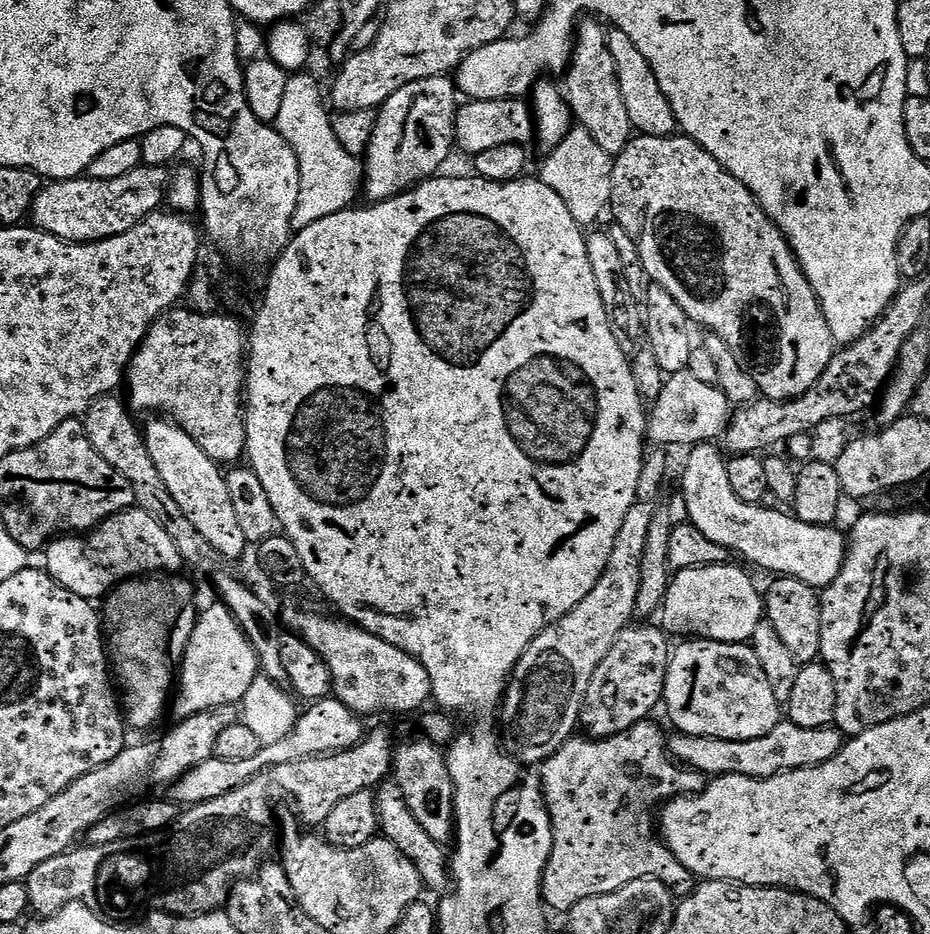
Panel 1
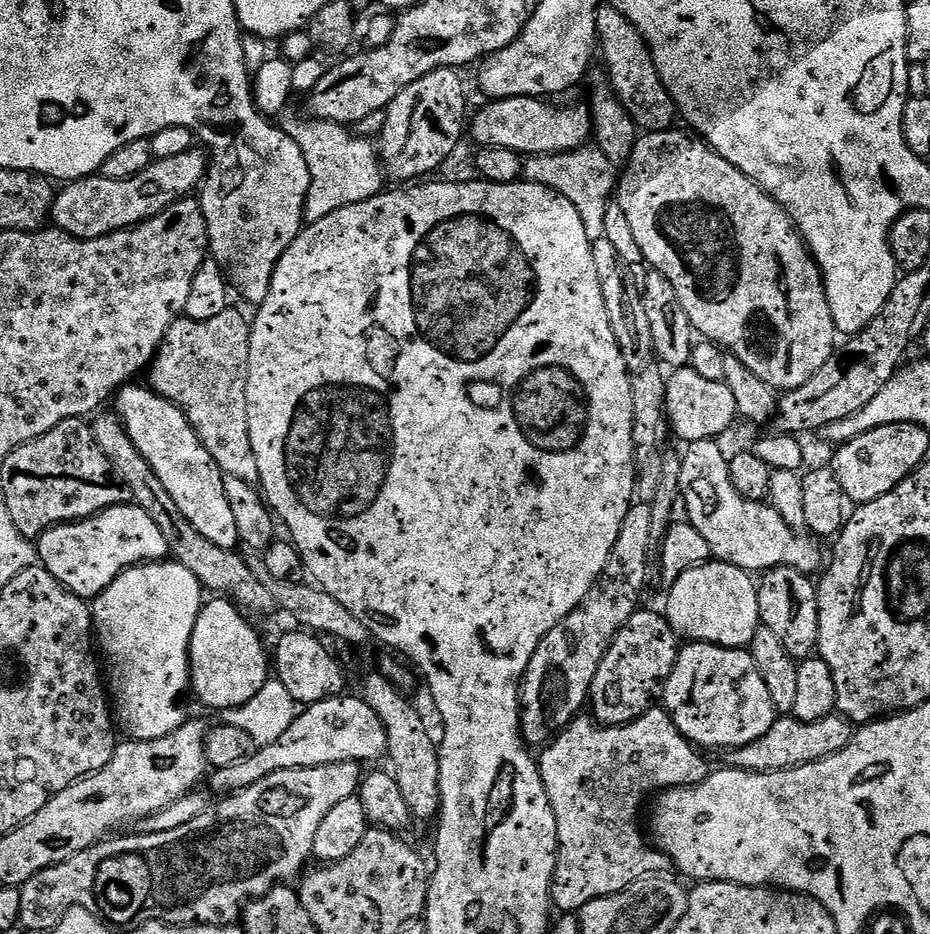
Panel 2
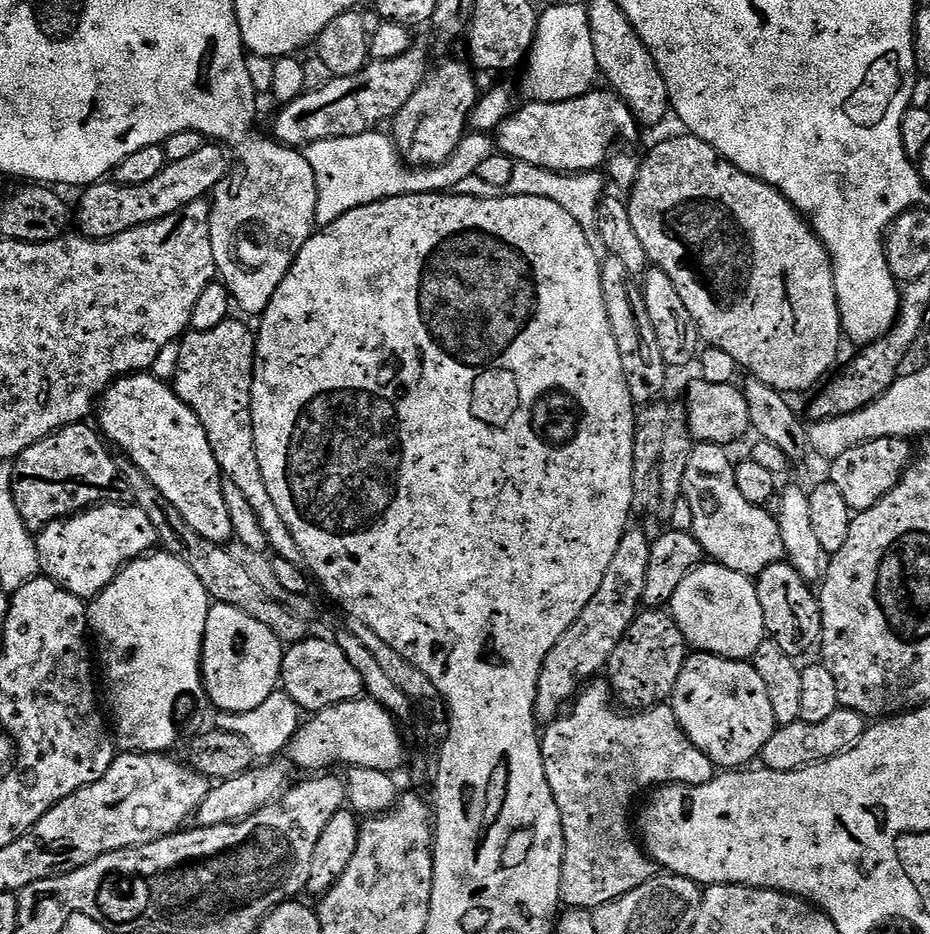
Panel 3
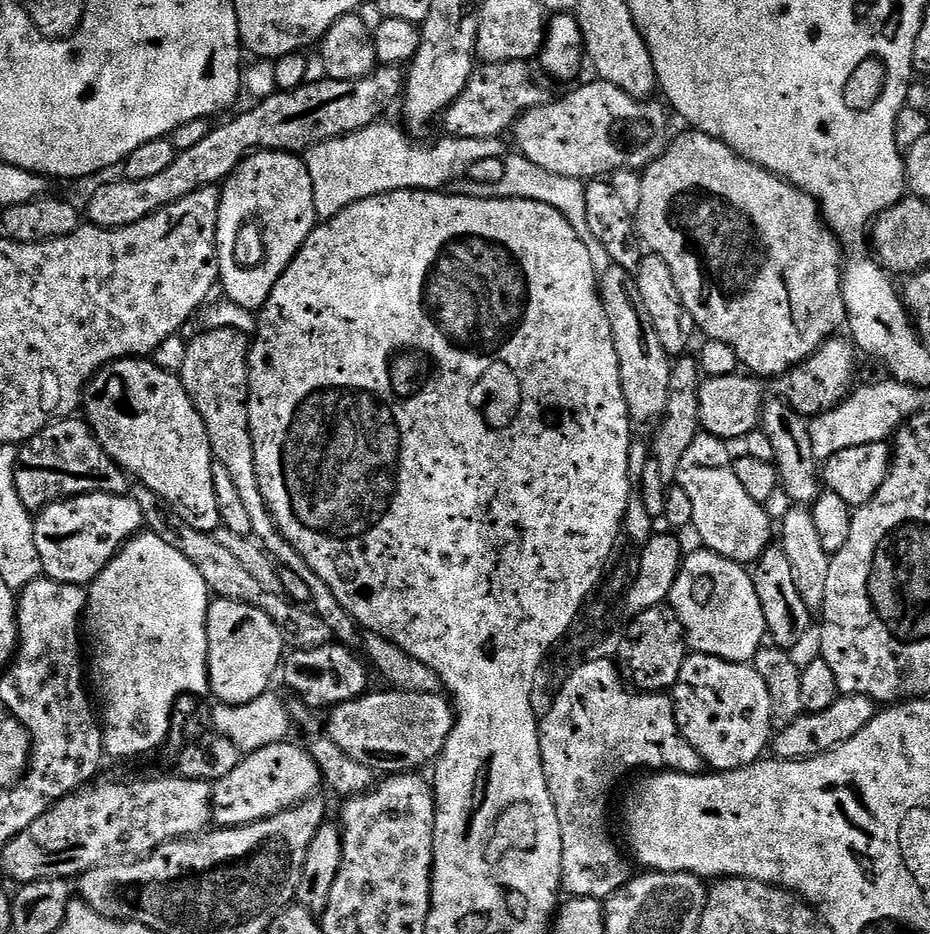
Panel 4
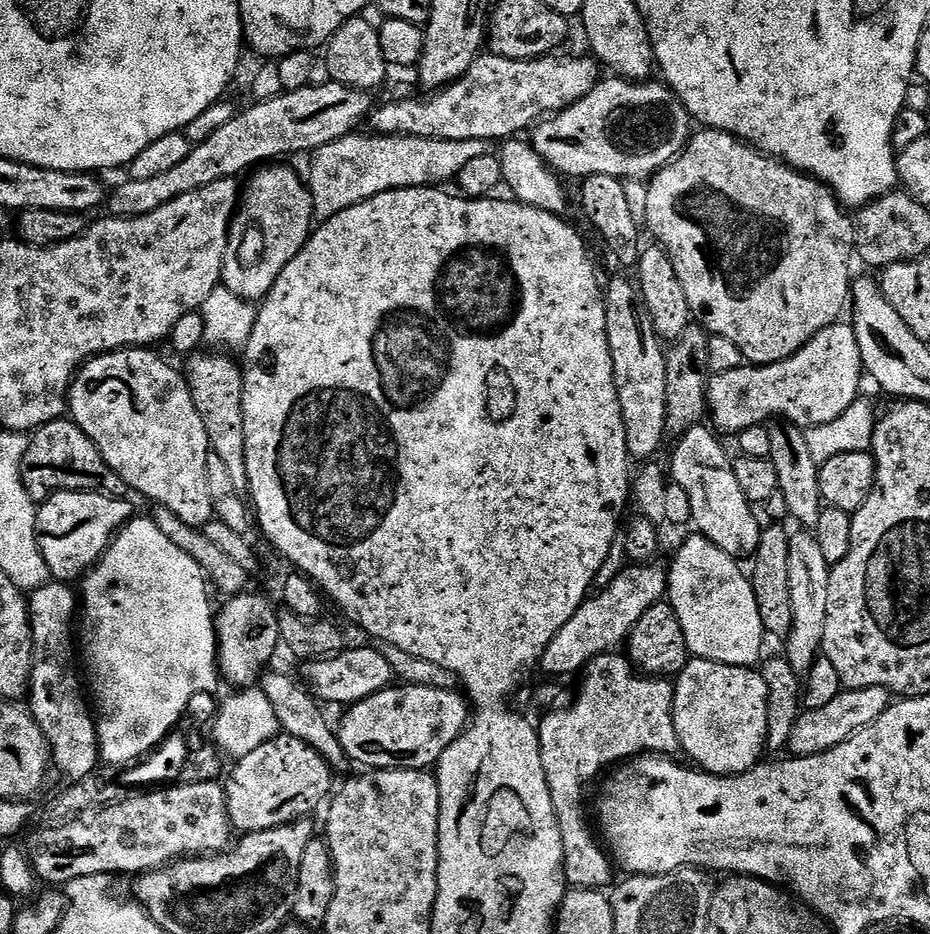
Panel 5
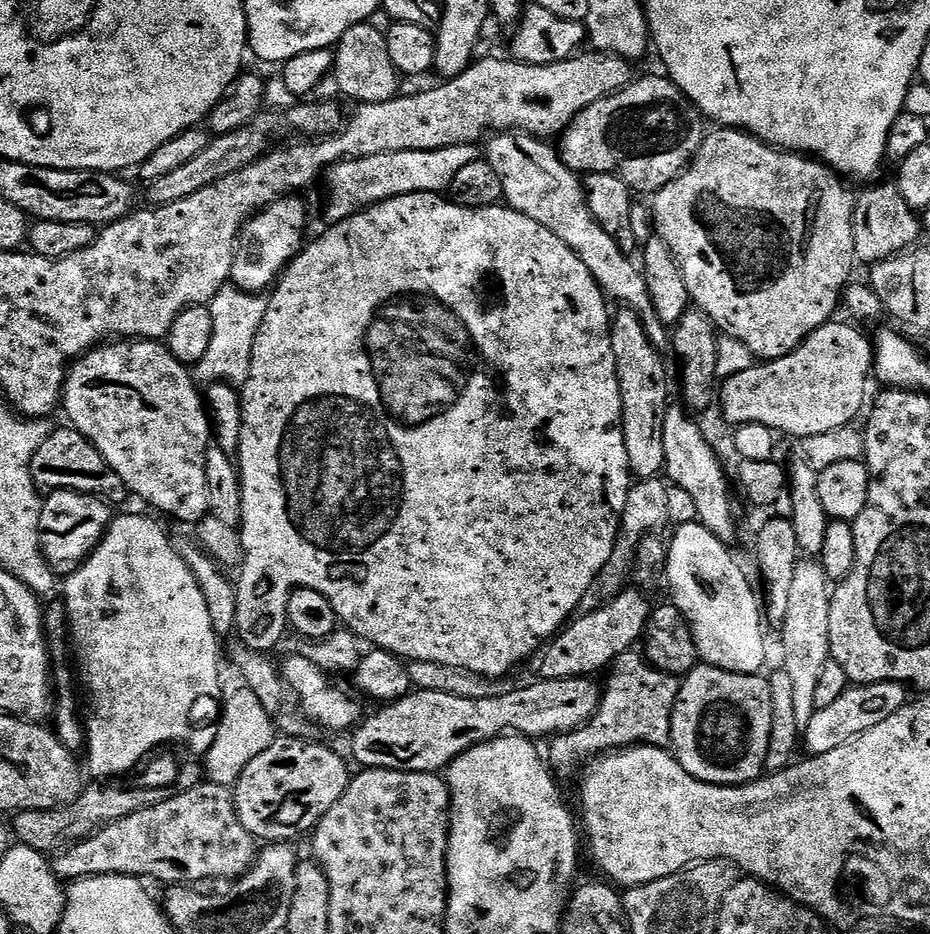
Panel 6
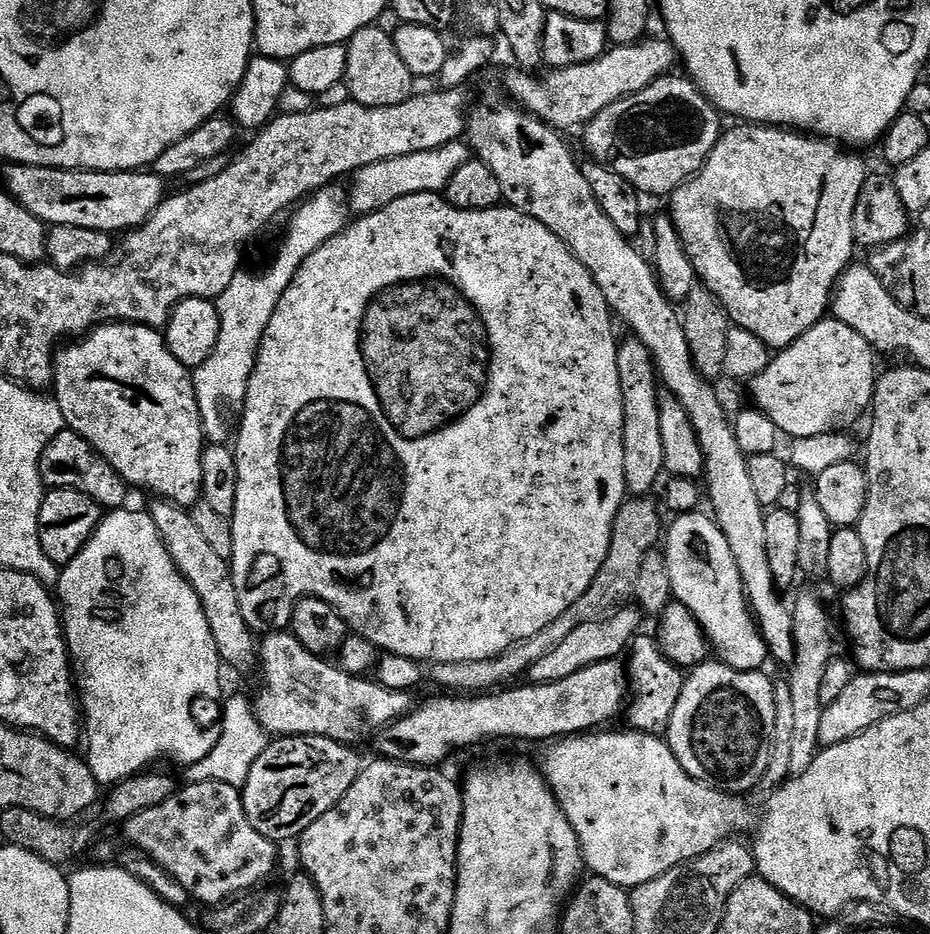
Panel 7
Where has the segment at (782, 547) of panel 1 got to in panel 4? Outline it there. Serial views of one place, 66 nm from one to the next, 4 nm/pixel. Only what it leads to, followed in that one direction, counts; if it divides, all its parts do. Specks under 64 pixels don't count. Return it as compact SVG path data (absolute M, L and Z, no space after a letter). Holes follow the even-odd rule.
M701 432L686 452L683 459L684 465L677 476L677 483L679 487L682 486L690 502L692 522L703 542L701 545L707 551L718 553L727 560L750 566L759 560L764 551L773 543L774 524L772 528L771 518L764 513L767 512L765 505L754 502L750 498L750 494L747 494L746 490L739 484L738 476L734 474L732 468L734 458L728 448L729 445L725 441L714 435Z

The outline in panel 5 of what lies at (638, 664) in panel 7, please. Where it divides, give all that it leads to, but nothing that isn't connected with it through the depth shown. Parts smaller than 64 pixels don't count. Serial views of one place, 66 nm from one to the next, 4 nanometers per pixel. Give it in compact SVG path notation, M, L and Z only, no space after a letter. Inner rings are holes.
M616 650L595 656L583 669L583 676L576 701L539 721L540 753L562 830L564 879L572 888L604 890L613 883L614 864L594 831L593 821L592 824L588 821L584 791L604 771L607 773L625 762L649 754L672 758L681 751L672 717L676 689L671 679L637 674L627 655Z

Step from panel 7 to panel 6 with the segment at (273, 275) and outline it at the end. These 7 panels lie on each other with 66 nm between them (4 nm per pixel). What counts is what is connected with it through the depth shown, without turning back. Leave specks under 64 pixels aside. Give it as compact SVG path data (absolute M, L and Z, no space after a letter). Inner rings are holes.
M226 286L212 299L210 305L214 318L214 338L201 360L194 365L194 379L197 385L211 386L218 383L243 386L250 374L250 358L254 350L254 338L266 318L267 299L255 292L244 292L235 286Z

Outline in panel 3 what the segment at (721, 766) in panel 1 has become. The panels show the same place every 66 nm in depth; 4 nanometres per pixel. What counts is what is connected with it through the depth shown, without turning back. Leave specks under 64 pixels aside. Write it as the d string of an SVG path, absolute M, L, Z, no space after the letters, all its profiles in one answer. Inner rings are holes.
M839 708L830 714L823 722L808 724L798 719L793 724L782 724L776 733L766 742L762 753L763 767L775 772L789 772L805 768L811 764L818 764L822 760L829 760L846 750L850 750L860 741L866 731L866 717L849 708Z

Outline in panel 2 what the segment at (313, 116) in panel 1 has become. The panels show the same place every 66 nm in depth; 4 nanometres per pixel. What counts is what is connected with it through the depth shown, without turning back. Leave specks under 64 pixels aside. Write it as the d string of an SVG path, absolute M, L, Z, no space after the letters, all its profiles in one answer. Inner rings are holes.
M307 119L287 125L286 128L288 135L294 138L294 142L298 142L302 154L306 154L306 166L310 166L305 221L321 220L339 208L366 202L372 196L380 195L385 187L386 168L377 145L371 139L357 138L347 127L331 124L329 120Z

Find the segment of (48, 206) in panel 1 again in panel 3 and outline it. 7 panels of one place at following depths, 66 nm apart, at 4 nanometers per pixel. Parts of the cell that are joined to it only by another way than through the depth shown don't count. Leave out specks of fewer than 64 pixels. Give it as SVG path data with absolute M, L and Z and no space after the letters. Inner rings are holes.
M206 142L200 150L182 161L165 164L162 174L150 178L150 182L142 182L138 186L115 182L89 184L83 189L80 209L77 212L75 209L75 223L76 220L80 223L79 231L89 240L108 240L131 228L166 218L166 214L174 214L182 206L190 206L190 202L203 200L215 193L218 182L222 182L230 172L227 154L219 143Z

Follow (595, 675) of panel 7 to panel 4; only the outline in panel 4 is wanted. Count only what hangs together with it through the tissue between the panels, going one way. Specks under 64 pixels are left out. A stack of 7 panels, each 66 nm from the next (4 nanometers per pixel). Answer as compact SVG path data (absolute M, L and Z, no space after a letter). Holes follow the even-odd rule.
M369 691L357 700L345 704L337 704L331 709L329 720L326 720L326 734L354 762L362 762L362 766L371 768L377 774L412 774L423 764L431 765L439 757L441 750L446 746L446 738L450 738L452 727L456 724L453 705L449 697L444 694L410 694L409 692Z

